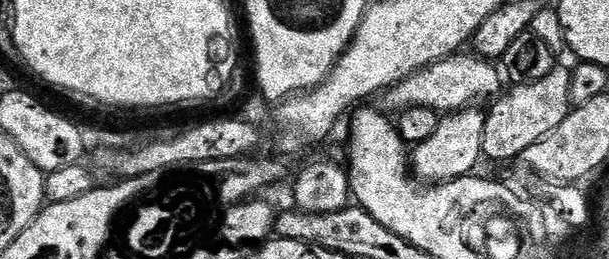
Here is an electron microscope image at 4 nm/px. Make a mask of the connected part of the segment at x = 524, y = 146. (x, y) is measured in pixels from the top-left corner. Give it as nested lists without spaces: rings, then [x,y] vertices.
[[[561,65],[554,66],[553,71],[539,81],[531,81],[531,85],[509,87],[496,96],[485,111],[482,156],[497,163],[505,163],[508,159],[520,160],[521,154],[547,138],[569,116],[570,110],[569,71]]]

